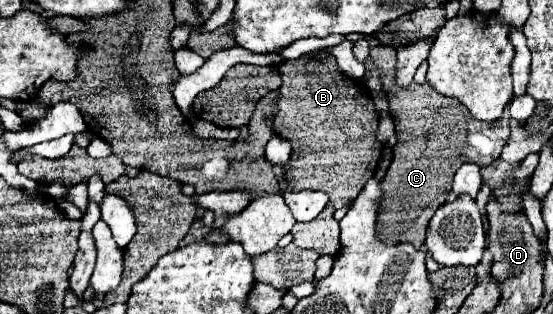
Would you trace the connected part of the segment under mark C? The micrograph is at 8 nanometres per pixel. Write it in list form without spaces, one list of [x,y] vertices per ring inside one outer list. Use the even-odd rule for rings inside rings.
[[[374,46],[370,50],[370,60],[380,68],[382,86],[394,98],[392,118],[398,134],[392,164],[382,180],[384,198],[378,210],[378,236],[382,236],[382,240],[388,244],[412,242],[416,248],[420,248],[424,244],[430,218],[434,216],[436,208],[446,202],[452,190],[452,180],[458,168],[468,162],[490,166],[500,158],[500,152],[510,136],[510,114],[506,108],[506,116],[502,116],[502,120],[480,122],[471,116],[462,102],[448,96],[438,96],[428,82],[422,86],[412,82],[406,88],[396,88],[396,52],[392,48]]]

